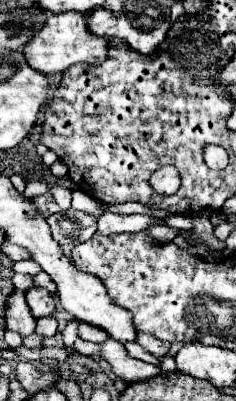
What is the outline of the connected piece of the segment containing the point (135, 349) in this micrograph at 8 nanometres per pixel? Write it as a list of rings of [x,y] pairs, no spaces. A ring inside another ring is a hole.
[[[125,343],[125,349],[129,351],[129,355],[131,357],[135,357],[135,359],[141,359],[141,361],[145,361],[145,363],[151,363],[151,365],[155,365],[155,367],[161,367],[161,359],[157,359],[157,357],[151,357],[149,355],[149,351],[145,351],[139,343]]]

